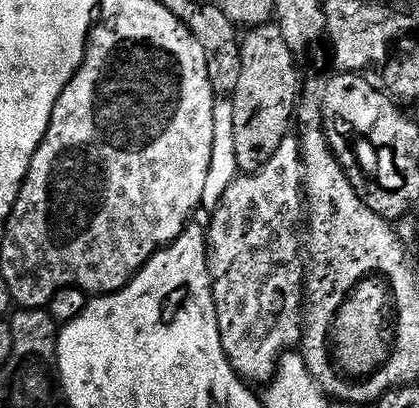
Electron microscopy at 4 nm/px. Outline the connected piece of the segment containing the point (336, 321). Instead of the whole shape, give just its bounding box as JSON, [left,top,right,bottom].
[323,265,401,385]

